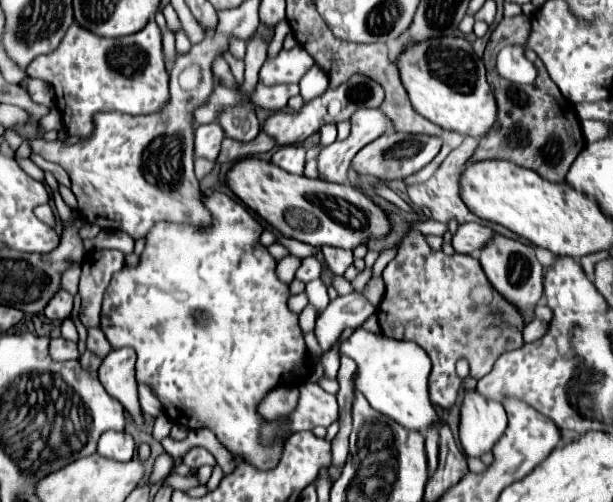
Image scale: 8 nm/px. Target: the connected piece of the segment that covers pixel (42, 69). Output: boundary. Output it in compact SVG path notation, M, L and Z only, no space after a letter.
M151 20L141 32L125 38L97 38L89 30L71 24L61 46L49 54L37 56L27 74L47 82L57 98L57 108L63 114L65 128L71 136L87 138L93 130L95 112L125 112L125 114L155 114L169 104L169 76L163 62L161 30Z

